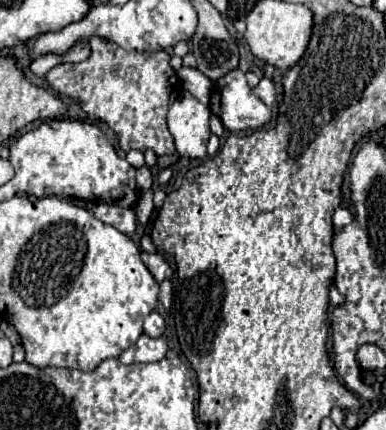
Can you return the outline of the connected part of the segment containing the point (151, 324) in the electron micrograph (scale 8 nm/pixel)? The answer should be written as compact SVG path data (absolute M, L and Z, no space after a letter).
M151 312L147 318L145 318L145 324L143 324L143 332L151 338L159 338L163 332L165 332L165 320L159 312Z

